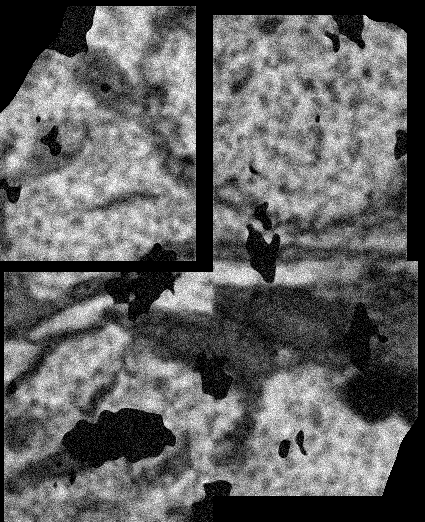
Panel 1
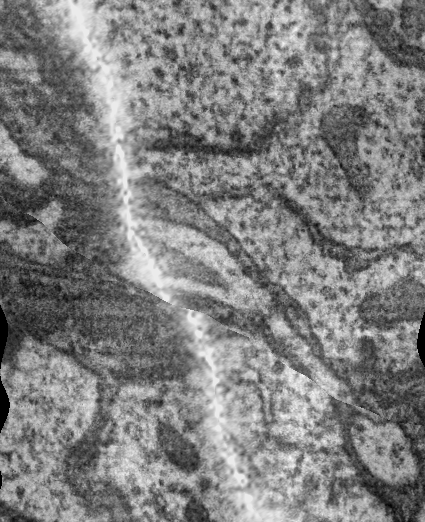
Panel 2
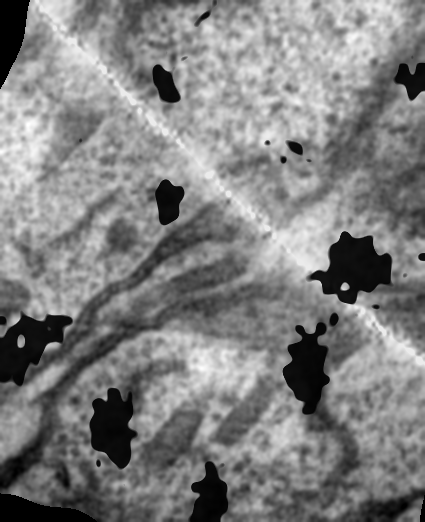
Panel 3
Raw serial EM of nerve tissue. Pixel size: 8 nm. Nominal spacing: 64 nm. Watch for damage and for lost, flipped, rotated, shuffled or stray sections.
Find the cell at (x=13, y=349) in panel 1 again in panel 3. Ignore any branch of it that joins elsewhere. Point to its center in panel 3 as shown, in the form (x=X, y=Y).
(x=7, y=431)

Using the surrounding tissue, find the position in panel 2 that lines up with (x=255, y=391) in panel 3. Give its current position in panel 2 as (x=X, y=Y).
(x=163, y=412)

